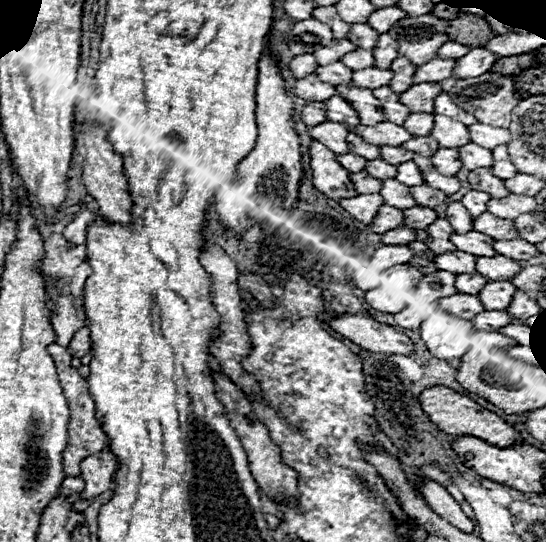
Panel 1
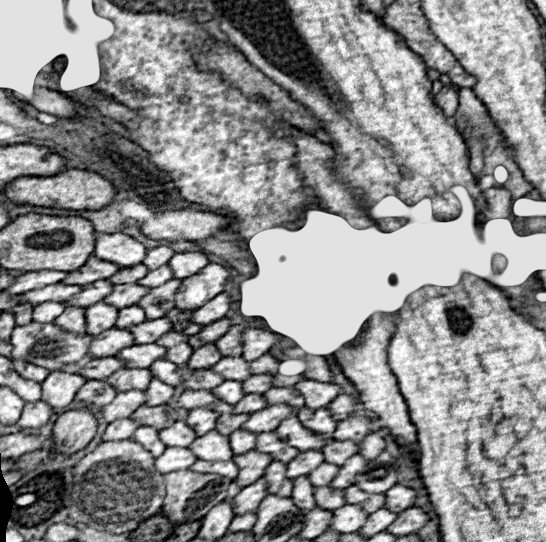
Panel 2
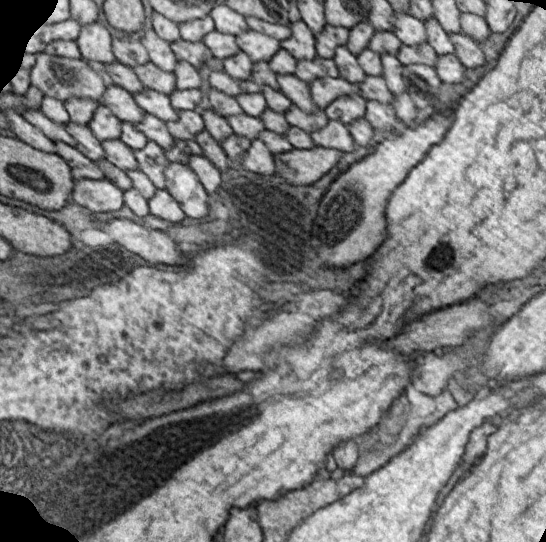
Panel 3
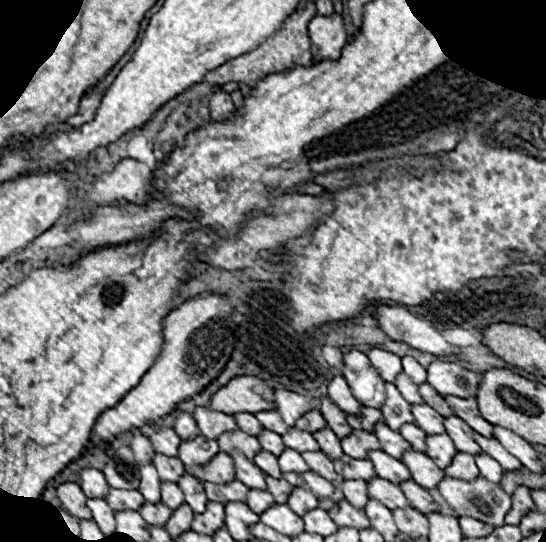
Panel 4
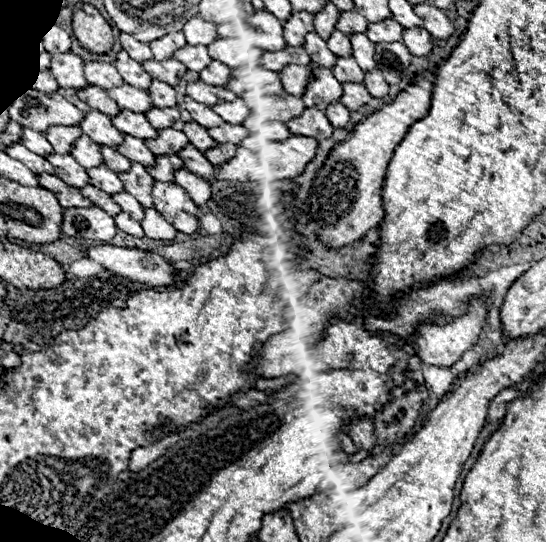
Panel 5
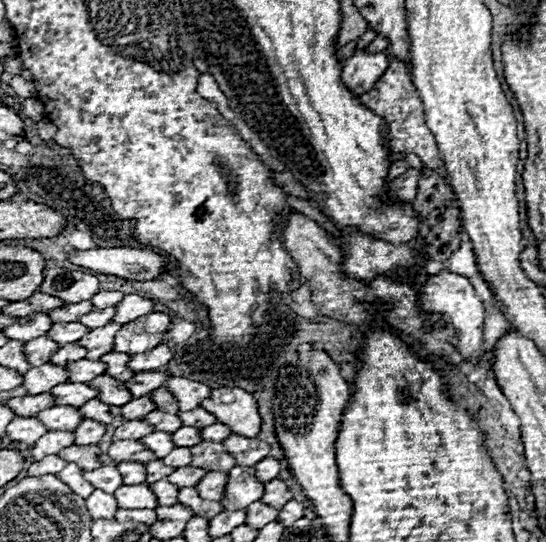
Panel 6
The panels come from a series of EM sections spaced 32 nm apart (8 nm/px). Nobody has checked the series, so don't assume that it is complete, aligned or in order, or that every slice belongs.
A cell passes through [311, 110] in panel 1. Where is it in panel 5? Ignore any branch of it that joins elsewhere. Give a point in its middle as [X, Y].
[339, 113]

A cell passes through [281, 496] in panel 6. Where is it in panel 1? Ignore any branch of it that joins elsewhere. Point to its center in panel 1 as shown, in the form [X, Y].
[310, 88]

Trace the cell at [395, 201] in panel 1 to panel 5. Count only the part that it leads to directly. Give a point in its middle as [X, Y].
[232, 133]

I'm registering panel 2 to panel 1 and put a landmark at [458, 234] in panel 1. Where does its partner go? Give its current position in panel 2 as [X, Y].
[162, 357]

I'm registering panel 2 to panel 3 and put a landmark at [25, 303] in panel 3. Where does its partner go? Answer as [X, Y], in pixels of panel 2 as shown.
[91, 122]

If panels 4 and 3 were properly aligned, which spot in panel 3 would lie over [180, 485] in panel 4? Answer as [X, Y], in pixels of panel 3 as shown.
[361, 71]

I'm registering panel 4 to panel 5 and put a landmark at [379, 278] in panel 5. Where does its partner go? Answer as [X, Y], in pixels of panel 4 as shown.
[177, 258]

